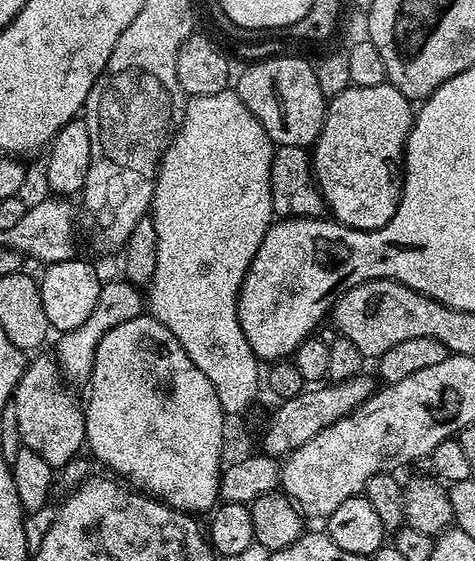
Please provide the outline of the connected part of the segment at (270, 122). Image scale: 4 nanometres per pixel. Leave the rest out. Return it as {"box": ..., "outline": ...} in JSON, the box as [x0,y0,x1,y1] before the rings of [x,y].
{"box":[234,55,326,149],"outline":[[[280,55],[277,59],[252,63],[237,79],[235,76],[234,90],[242,105],[258,117],[273,144],[308,149],[322,133],[326,96],[318,86],[316,68],[311,62],[308,64],[306,60],[295,59],[292,55]]]}

